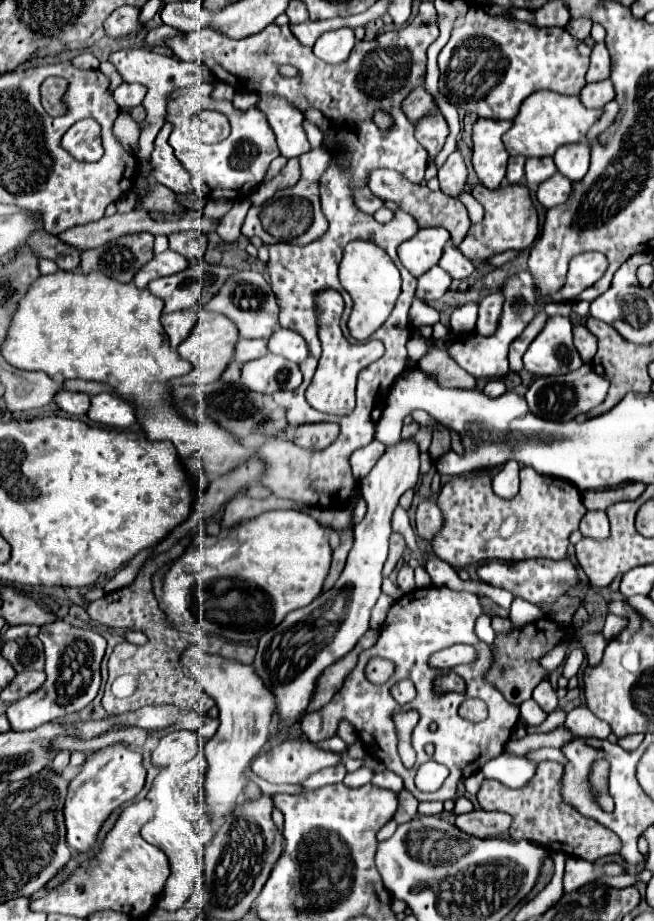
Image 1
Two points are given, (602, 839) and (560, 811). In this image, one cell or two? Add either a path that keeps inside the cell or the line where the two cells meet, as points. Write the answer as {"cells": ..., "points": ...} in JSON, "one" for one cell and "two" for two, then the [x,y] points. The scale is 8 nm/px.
{"cells":"one","points":[[579,830]]}

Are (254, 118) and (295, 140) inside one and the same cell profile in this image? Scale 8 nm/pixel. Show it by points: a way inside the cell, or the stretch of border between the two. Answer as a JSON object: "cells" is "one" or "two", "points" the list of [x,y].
{"cells":"two","points":[[257,107],[267,116],[267,120],[275,133],[280,155]]}

